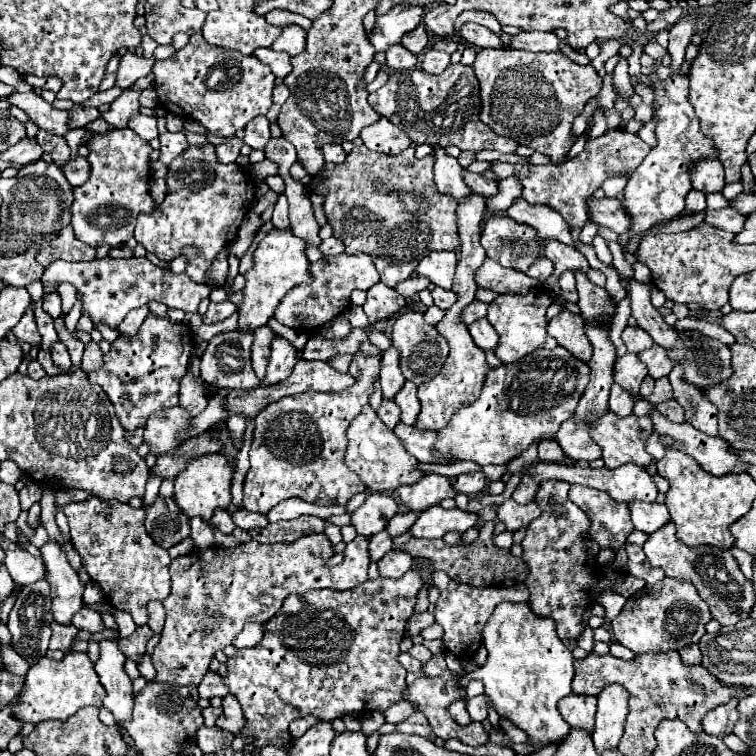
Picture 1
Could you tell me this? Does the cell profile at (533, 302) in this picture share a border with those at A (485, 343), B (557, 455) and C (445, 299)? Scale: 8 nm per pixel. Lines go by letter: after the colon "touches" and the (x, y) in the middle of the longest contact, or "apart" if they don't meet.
A: touches (494, 330)
B: apart
C: apart

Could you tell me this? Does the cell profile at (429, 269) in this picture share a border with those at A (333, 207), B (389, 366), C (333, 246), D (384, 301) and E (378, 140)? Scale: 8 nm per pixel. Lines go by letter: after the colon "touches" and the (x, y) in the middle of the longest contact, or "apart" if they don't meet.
A: touches (431, 252)
B: apart
C: apart
D: apart
E: apart

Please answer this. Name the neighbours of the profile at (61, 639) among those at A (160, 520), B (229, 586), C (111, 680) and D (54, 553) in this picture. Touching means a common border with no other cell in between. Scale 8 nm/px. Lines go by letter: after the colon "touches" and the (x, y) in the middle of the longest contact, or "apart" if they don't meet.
A: apart
B: apart
C: apart
D: touches (61, 622)

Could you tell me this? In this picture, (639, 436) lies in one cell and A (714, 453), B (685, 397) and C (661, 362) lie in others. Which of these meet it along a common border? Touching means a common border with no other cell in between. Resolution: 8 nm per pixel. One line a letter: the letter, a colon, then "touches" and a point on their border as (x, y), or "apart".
A: touches (652, 422)
B: apart
C: apart

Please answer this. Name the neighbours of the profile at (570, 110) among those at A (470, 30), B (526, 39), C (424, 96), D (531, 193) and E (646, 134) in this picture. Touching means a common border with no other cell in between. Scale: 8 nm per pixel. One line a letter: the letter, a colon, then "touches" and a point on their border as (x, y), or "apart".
A: touches (492, 48)
B: touches (530, 51)
C: touches (479, 111)
D: touches (558, 164)
E: apart

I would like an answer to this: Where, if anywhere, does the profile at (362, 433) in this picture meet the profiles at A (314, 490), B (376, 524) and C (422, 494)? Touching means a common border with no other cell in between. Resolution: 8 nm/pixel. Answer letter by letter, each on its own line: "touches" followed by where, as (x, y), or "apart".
A: touches (346, 447)
B: touches (376, 491)
C: touches (410, 483)

